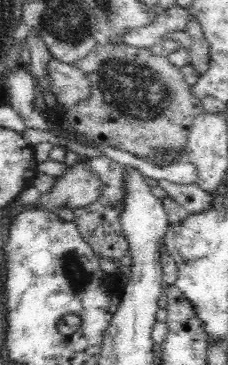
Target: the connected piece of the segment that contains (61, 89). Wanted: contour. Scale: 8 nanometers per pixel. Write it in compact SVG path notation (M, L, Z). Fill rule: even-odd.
M51 57L47 73L51 92L61 106L75 107L87 99L91 91L88 79L75 64Z

